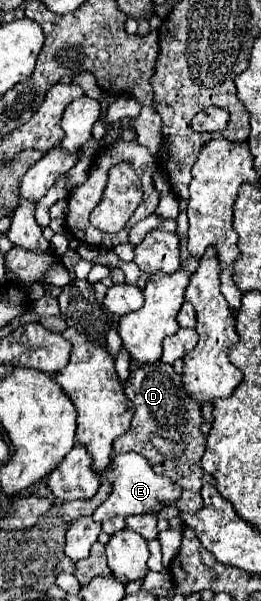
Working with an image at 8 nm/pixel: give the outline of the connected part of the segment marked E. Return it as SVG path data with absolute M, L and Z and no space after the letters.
M123 453L123 455L113 457L111 465L105 469L105 473L101 477L107 481L113 481L113 493L93 513L93 521L97 521L97 523L103 523L105 519L115 517L115 515L129 517L129 515L159 513L161 509L175 505L177 497L181 495L181 487L177 483L169 481L167 477L153 473L149 461L137 453Z

